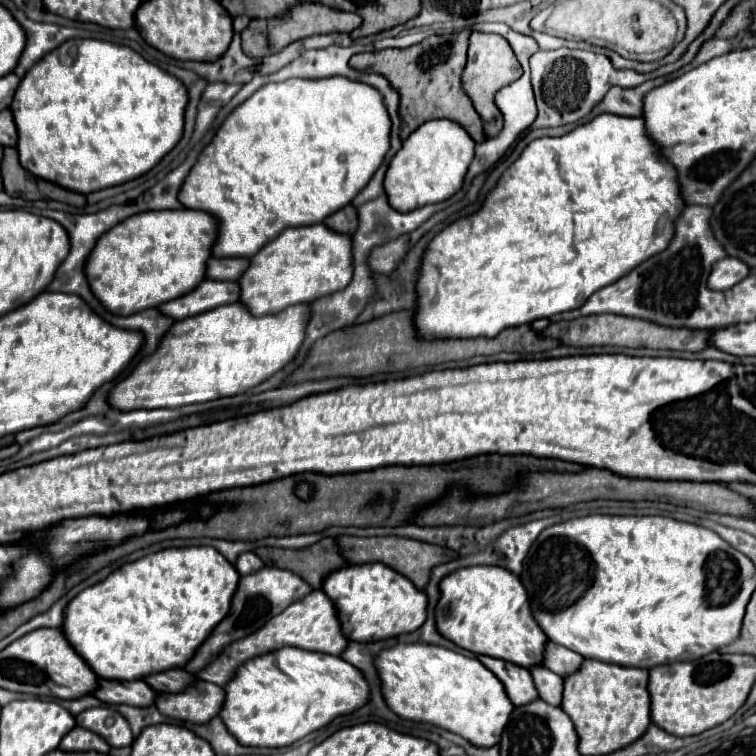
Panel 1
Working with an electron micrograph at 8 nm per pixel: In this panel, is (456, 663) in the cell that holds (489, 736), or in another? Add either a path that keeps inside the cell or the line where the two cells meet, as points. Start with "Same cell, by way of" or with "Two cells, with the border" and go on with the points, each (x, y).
Same cell, by way of (481, 738), (472, 730), (464, 671)

